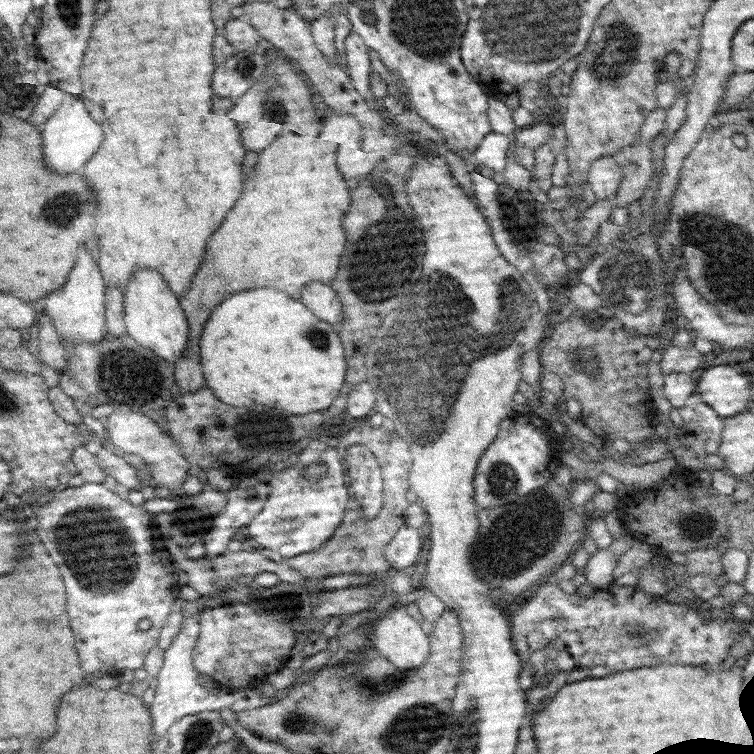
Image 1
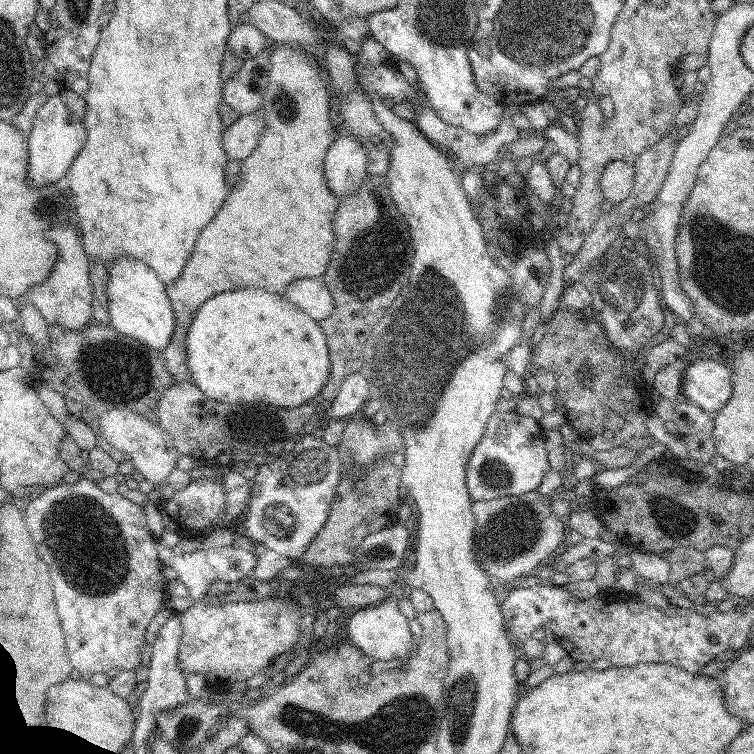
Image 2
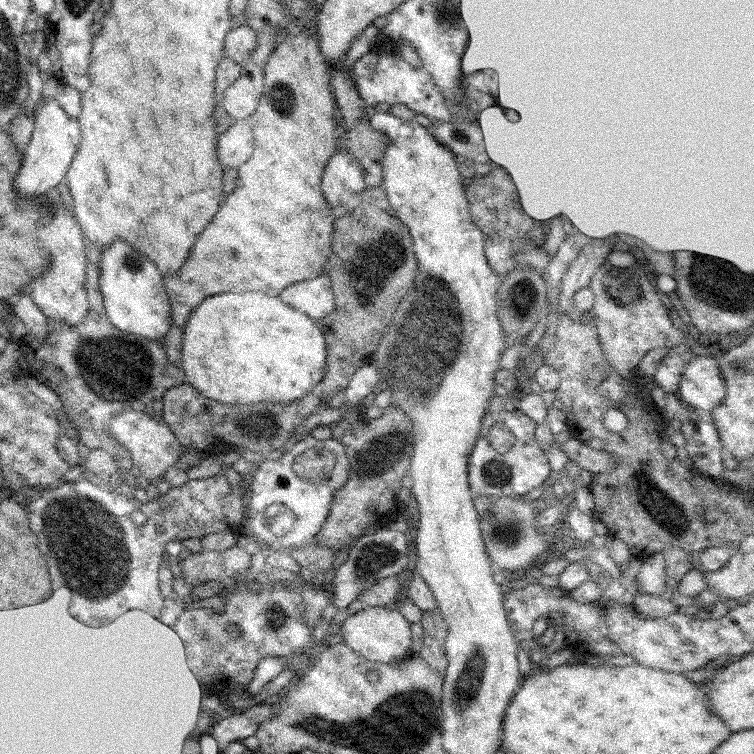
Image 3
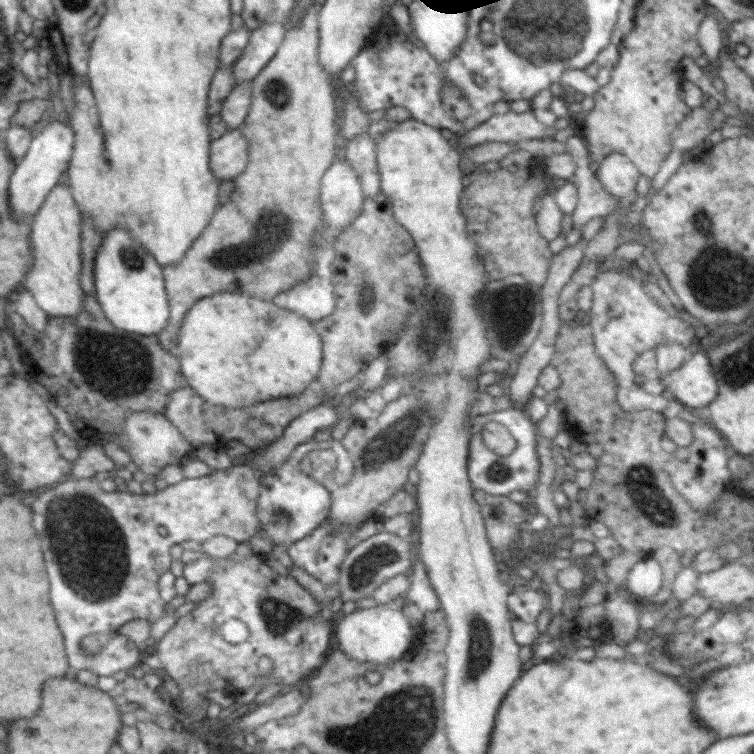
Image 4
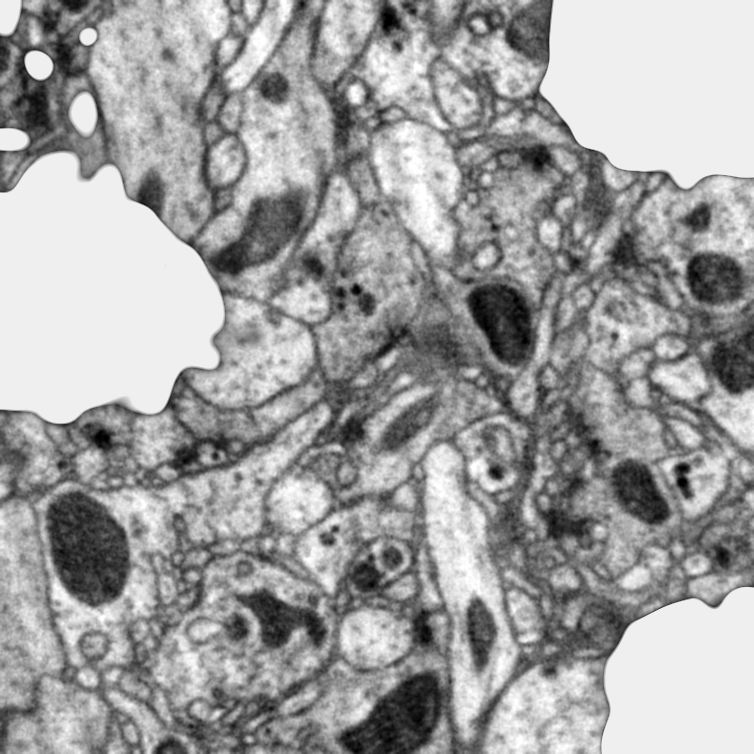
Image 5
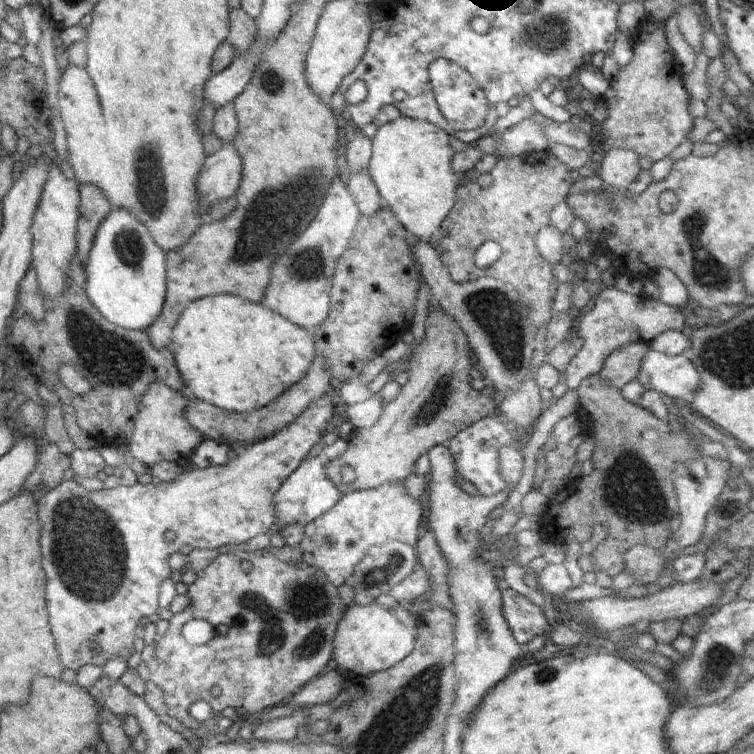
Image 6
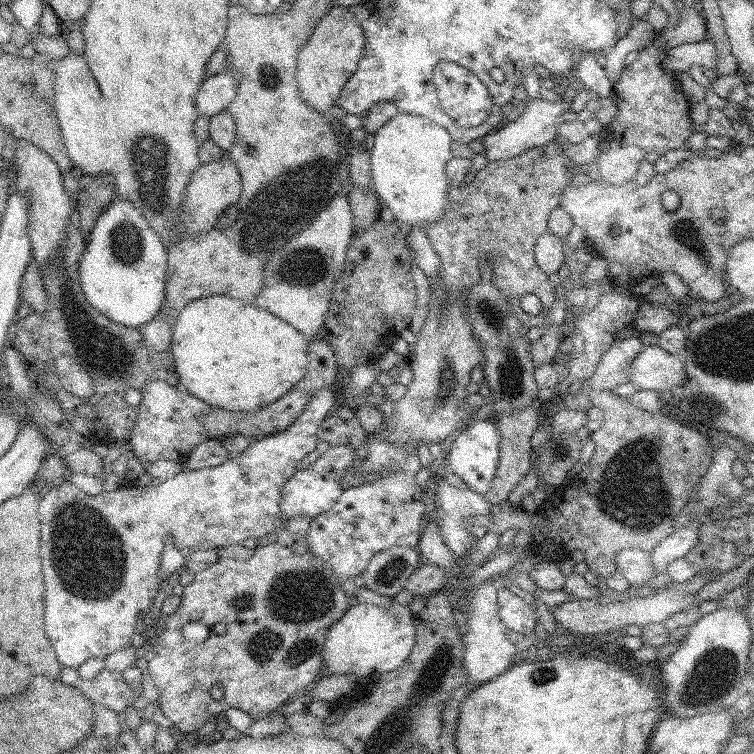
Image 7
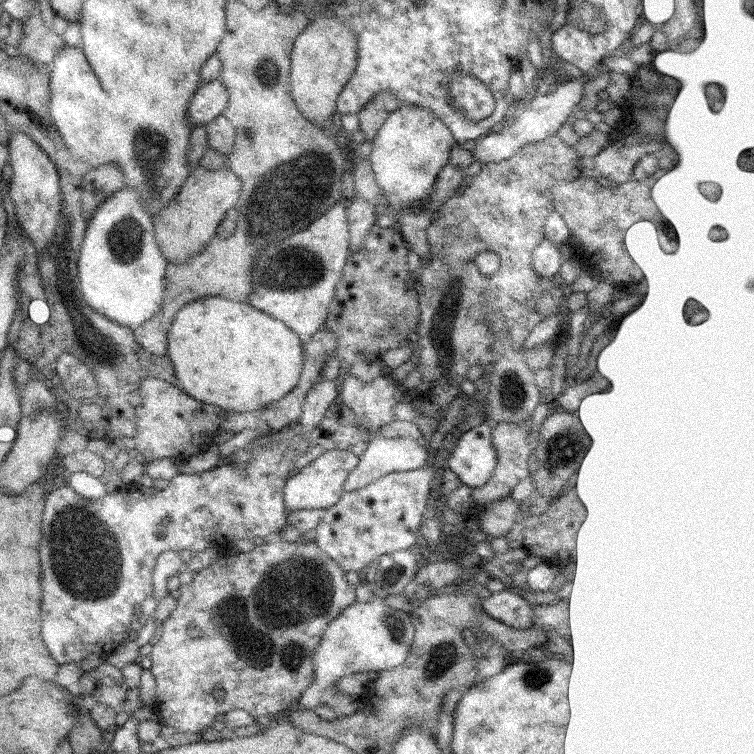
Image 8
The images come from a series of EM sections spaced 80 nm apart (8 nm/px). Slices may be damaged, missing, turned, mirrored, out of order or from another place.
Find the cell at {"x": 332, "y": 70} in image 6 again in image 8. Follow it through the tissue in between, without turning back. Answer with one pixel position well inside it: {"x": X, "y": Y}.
{"x": 324, "y": 57}

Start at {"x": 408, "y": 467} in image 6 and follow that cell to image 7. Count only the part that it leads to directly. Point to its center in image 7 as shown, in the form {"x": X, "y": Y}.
{"x": 499, "y": 218}

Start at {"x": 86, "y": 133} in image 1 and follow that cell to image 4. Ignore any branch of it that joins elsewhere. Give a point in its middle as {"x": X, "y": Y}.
{"x": 38, "y": 174}

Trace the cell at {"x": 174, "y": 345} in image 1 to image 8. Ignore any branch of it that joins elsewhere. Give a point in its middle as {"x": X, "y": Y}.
{"x": 122, "y": 269}

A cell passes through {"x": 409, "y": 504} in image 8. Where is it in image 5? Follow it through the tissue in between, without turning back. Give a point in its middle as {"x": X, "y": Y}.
{"x": 325, "y": 550}

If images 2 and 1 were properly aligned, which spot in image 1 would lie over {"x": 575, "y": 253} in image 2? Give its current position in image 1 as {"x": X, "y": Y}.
{"x": 586, "y": 256}

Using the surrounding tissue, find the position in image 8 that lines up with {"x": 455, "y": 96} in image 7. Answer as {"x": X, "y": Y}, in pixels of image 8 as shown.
{"x": 455, "y": 96}

